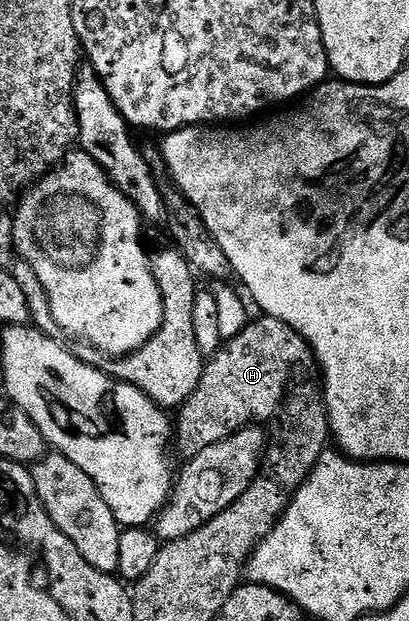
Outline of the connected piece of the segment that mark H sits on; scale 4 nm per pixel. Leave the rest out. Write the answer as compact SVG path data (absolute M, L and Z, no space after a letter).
M276 317L257 318L249 320L244 330L225 340L220 350L205 360L198 388L175 414L174 445L180 448L181 458L198 455L240 429L271 421L290 388L292 369L313 364L312 349L294 327Z

